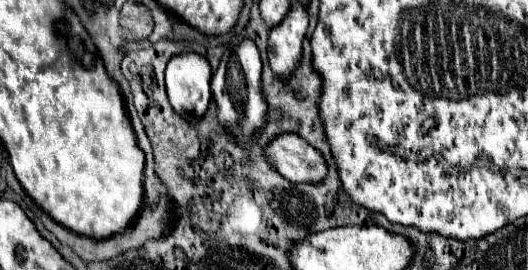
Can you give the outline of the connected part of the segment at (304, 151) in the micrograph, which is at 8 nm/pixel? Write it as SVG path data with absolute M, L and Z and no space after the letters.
M277 135L265 147L265 159L285 179L295 183L319 183L327 175L323 157L299 135Z

